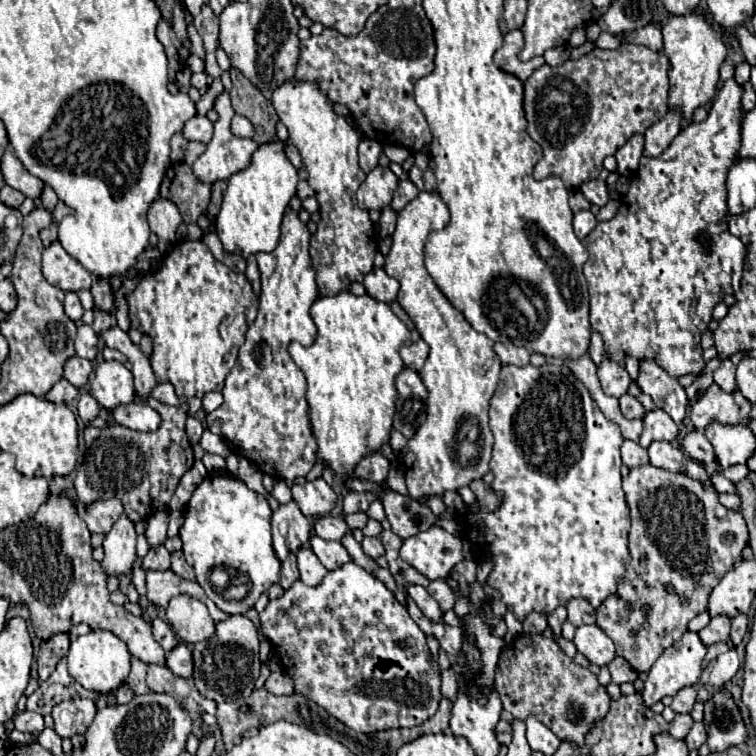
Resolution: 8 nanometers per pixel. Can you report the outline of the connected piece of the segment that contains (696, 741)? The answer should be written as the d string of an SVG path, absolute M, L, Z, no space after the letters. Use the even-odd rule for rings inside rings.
M694 722L694 726L690 728L688 736L686 736L686 746L688 750L698 750L704 742L706 742L706 730L704 730L704 724L702 722Z

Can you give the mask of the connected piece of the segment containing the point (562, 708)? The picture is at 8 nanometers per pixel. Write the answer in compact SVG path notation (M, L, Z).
M542 634L516 636L504 646L496 666L494 690L504 710L514 718L526 720L534 716L558 738L576 746L584 746L586 734L610 710L610 696L598 678L588 668L578 666L574 658L568 658L556 640L544 638Z

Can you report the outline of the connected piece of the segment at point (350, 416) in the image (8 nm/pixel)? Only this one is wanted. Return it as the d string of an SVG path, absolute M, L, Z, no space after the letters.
M340 292L332 298L318 298L310 308L310 316L318 328L316 342L312 346L292 342L288 352L294 364L304 372L308 380L306 402L312 434L318 442L316 456L334 472L334 476L340 482L346 482L350 480L350 472L364 456L378 452L390 440L394 402L398 398L394 378L404 368L404 362L398 352L408 340L410 332L396 318L396 314L390 310L386 302L380 302L368 294L354 296L352 292Z

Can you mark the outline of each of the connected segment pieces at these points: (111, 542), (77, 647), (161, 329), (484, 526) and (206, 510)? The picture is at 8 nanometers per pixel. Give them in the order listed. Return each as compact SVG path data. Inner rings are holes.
M122 516L104 538L104 560L102 570L106 576L122 576L132 572L136 560L136 532L134 524Z
M94 630L90 634L78 636L70 644L70 652L68 652L68 672L86 690L94 690L94 692L100 692L100 694L112 692L130 674L130 652L128 652L128 646L118 636L114 636L108 630Z
M180 240L174 250L162 260L160 268L152 274L144 274L136 286L136 290L128 296L130 306L130 322L142 334L152 336L152 370L158 382L172 382L178 398L202 398L206 392L222 392L224 380L230 374L240 344L244 342L244 334L258 313L259 299L252 290L252 284L246 280L242 272L230 270L226 264L218 262L208 246L202 240Z
M544 364L540 368L536 366L502 366L500 382L498 388L492 396L490 404L490 428L494 434L494 448L492 448L492 458L490 458L490 472L494 474L494 482L490 484L490 490L494 490L500 496L500 506L494 512L482 512L478 500L470 506L466 506L464 514L460 514L458 524L460 524L460 538L468 540L476 548L482 550L484 556L488 556L494 564L492 572L488 574L488 584L496 588L502 594L502 600L506 602L508 610L522 622L530 612L538 612L542 616L550 616L554 608L566 606L568 600L572 598L586 598L594 608L598 608L610 594L616 592L618 582L624 578L626 568L630 564L630 552L628 552L628 530L630 530L630 512L626 504L626 496L622 490L622 480L620 480L620 446L622 446L622 436L614 424L610 424L602 412L598 412L598 406L590 398L586 386L570 372L568 366L560 364Z
M224 472L224 474L212 474L204 478L204 482L194 490L186 514L184 524L180 528L182 538L182 550L190 566L196 570L196 582L204 588L208 598L216 602L216 606L226 614L244 614L248 612L260 594L268 592L272 584L280 578L282 562L278 560L274 548L272 548L272 532L270 532L270 504L268 500L250 490L240 478Z

